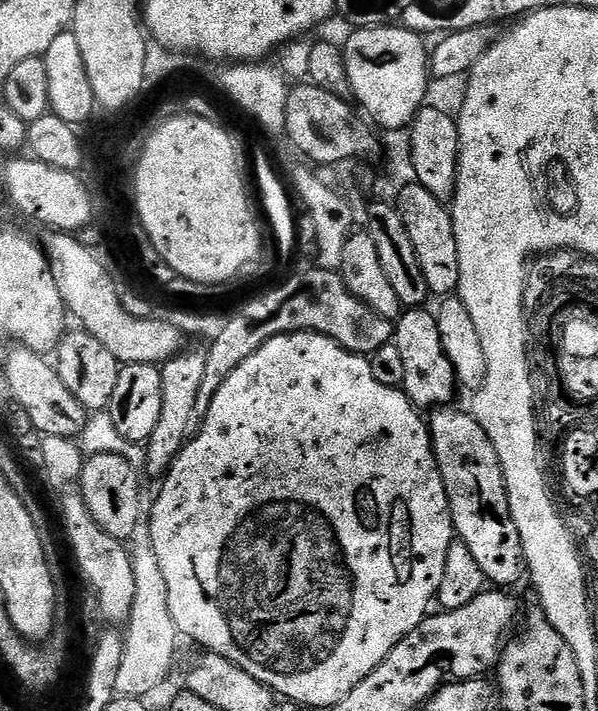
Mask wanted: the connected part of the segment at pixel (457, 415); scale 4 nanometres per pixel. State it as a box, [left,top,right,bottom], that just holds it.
[431,406,526,586]

